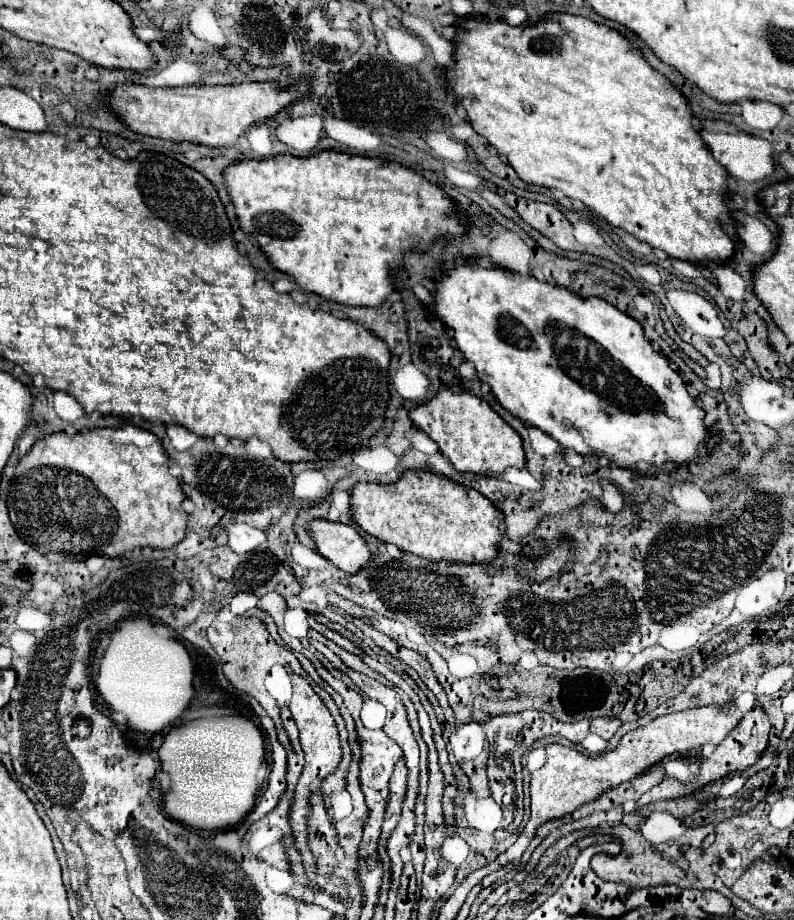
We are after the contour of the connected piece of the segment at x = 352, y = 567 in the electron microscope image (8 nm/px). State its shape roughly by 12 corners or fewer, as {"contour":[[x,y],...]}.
{"contour":[[315,519],[317,553],[347,573],[373,555],[349,525]]}

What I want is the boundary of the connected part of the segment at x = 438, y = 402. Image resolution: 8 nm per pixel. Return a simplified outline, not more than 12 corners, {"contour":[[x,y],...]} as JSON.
{"contour":[[465,391],[409,417],[457,471],[525,467],[521,437]]}

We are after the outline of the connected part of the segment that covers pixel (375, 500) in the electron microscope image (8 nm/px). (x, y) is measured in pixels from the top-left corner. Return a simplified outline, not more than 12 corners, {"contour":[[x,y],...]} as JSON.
{"contour":[[433,471],[357,483],[353,521],[433,561],[491,561],[501,511]]}

